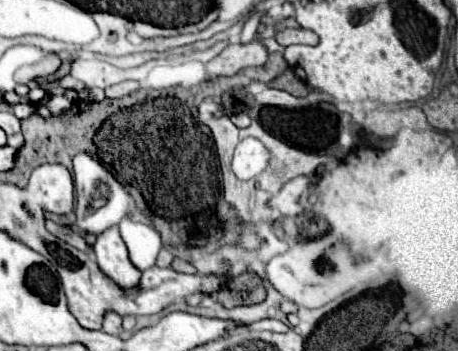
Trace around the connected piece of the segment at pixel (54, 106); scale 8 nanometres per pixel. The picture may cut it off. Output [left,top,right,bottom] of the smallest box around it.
[45,96,71,114]

